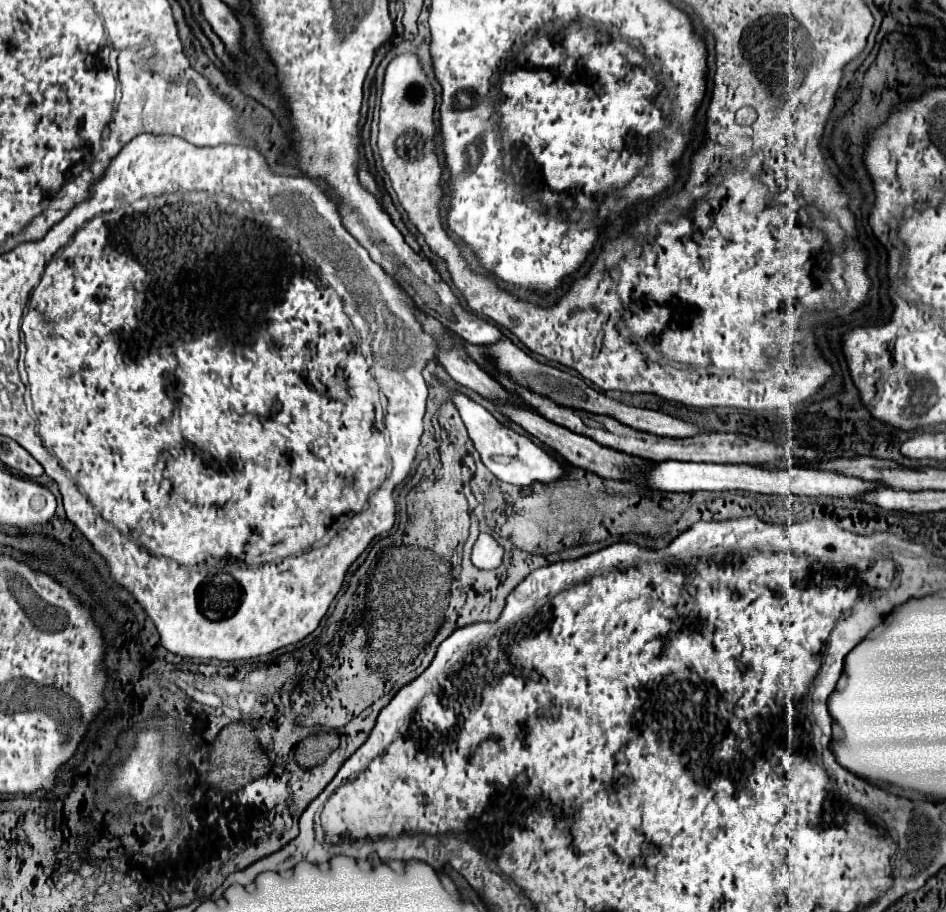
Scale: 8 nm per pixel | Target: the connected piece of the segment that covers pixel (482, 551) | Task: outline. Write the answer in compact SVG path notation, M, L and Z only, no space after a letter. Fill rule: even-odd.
M482 532L472 548L472 564L480 570L494 570L502 562L502 546L486 532Z

